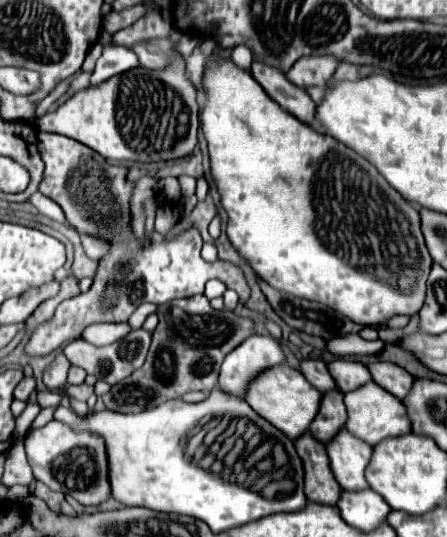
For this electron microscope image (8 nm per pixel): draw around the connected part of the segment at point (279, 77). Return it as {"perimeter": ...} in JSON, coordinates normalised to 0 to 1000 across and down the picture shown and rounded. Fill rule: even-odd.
{"perimeter":[[[566,114],[562,140],[575,147],[575,155],[593,166],[593,173],[620,188],[638,207],[660,214],[669,225],[700,229],[705,214],[705,192],[687,177],[682,166],[655,158],[638,136],[629,136],[620,125],[593,121],[588,114]]]}

